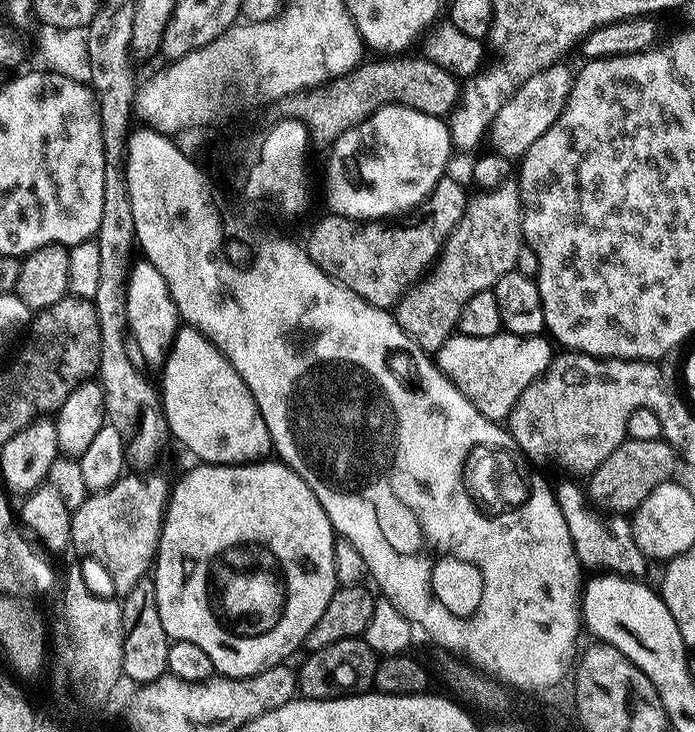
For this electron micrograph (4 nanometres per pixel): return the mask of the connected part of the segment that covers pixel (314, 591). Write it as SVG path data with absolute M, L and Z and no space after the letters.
M257 462L254 464L205 464L197 463L197 468L192 468L176 485L173 486L172 492L170 488L170 497L166 502L166 511L164 513L164 527L160 529L160 547L156 550L156 558L154 561L154 579L156 581L156 597L158 598L158 618L162 618L162 627L165 628L169 641L185 640L186 642L194 642L194 646L202 646L202 651L206 654L206 658L210 658L213 669L221 676L253 676L267 668L273 668L275 664L285 663L289 658L288 655L297 647L303 645L306 634L310 634L310 630L314 630L314 622L318 622L318 618L322 618L322 610L326 610L326 605L330 603L330 598L336 593L337 583L334 574L334 546L337 537L332 531L332 523L326 514L326 510L322 510L322 506L318 502L318 498L314 498L314 490L310 490L310 486L306 486L306 482L301 478L294 469L288 467L283 462L275 462L276 464L268 464L269 462Z

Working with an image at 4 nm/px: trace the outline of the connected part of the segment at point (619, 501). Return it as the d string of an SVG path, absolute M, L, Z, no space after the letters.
M625 438L616 447L614 454L610 454L606 462L599 464L590 473L589 480L592 481L586 485L586 492L593 505L601 509L609 508L609 513L631 514L653 490L669 483L675 477L672 475L676 472L676 464L678 465L676 449L667 440L661 438L650 442L638 442Z

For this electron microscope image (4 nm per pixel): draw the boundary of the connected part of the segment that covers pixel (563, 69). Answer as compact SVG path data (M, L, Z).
M564 62L552 64L549 68L543 68L540 72L526 78L520 89L509 96L502 110L498 110L490 129L491 147L501 156L523 157L527 148L534 142L538 142L538 138L542 138L542 134L550 130L558 114L562 114L572 89L573 79L573 69L568 69Z

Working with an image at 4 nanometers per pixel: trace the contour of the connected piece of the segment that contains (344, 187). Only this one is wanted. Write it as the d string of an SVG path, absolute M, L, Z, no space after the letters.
M388 104L377 109L360 124L337 136L330 148L333 152L327 157L326 164L332 167L332 202L328 208L340 208L337 216L350 216L361 222L392 218L423 204L446 174L447 168L444 167L454 153L452 136L441 117L422 114L401 104Z

